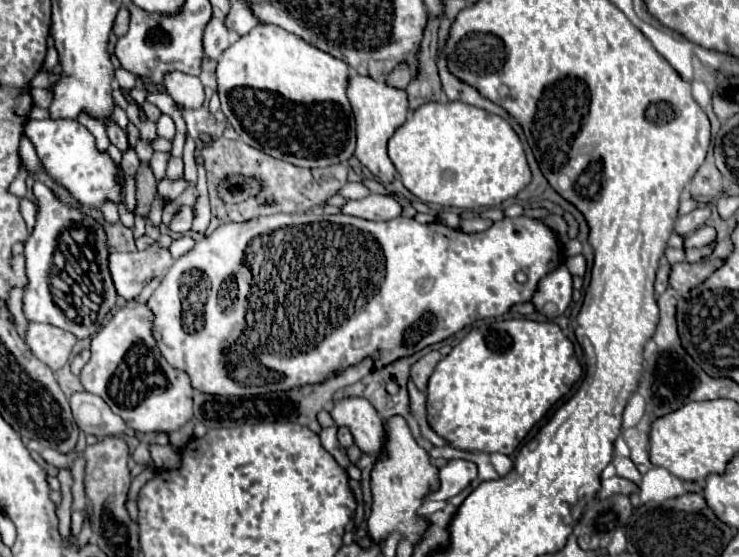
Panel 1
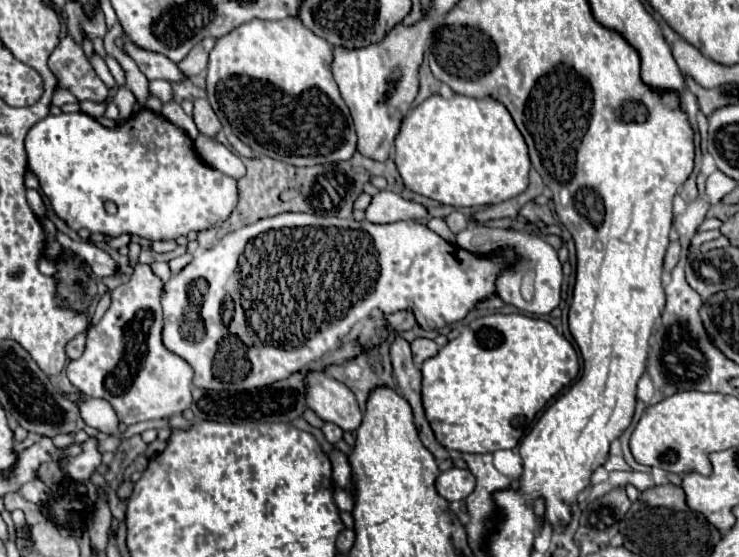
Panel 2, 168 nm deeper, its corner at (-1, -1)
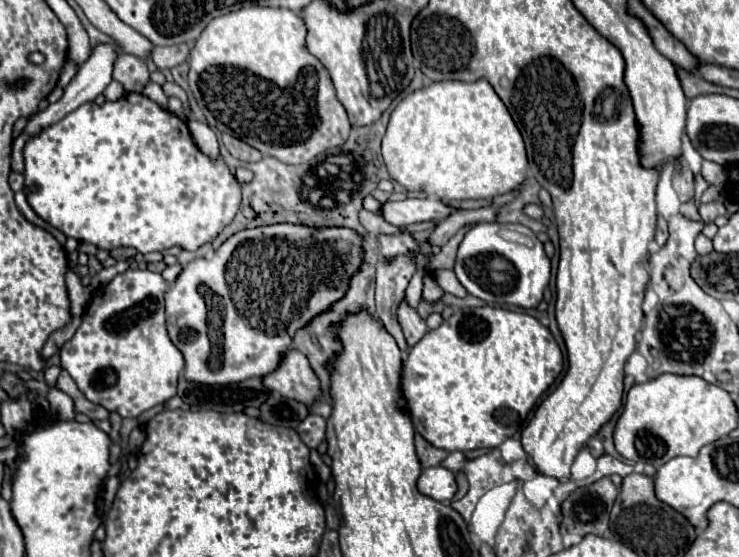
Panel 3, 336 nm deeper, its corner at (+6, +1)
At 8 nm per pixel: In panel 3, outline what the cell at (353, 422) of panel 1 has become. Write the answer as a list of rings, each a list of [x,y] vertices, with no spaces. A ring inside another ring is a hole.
[[[288,349],[280,359],[280,365],[262,377],[264,387],[270,391],[278,391],[284,397],[296,399],[304,405],[320,399],[320,383],[310,369],[308,359],[298,349]]]

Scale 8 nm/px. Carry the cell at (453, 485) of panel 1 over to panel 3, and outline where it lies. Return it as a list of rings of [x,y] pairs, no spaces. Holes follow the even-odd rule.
[[[428,467],[418,479],[418,491],[434,501],[450,501],[456,493],[454,473],[446,467]]]

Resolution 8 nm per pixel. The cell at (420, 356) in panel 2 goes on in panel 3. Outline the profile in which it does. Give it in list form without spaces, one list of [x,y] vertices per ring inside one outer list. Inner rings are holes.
[[[406,299],[400,301],[398,309],[396,309],[396,317],[398,317],[398,323],[404,331],[404,337],[408,341],[408,345],[416,345],[416,341],[420,341],[426,333],[428,333],[428,327],[426,327],[426,321],[418,315],[418,311],[414,307],[410,307],[406,303]]]

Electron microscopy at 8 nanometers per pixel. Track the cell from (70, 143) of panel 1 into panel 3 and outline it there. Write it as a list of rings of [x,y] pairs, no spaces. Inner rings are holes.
[[[126,93],[124,97],[120,97],[116,101],[104,101],[104,105],[96,105],[94,101],[84,103],[76,111],[68,113],[62,121],[50,125],[40,135],[32,137],[24,147],[24,163],[24,193],[26,193],[30,207],[36,211],[36,215],[40,215],[46,223],[50,223],[52,227],[66,233],[66,237],[74,237],[82,243],[92,243],[92,245],[96,245],[100,249],[108,249],[108,251],[116,249],[116,247],[134,247],[142,255],[152,253],[152,251],[162,253],[170,247],[182,247],[186,251],[196,251],[204,243],[214,241],[214,237],[226,225],[232,223],[232,219],[236,217],[238,207],[240,207],[240,185],[236,183],[234,175],[230,175],[230,167],[226,165],[224,157],[218,155],[216,159],[212,159],[212,157],[204,155],[192,141],[192,135],[186,129],[186,121],[182,121],[180,117],[176,117],[168,109],[160,107],[158,103],[154,103],[152,99],[148,99],[142,93]]]

